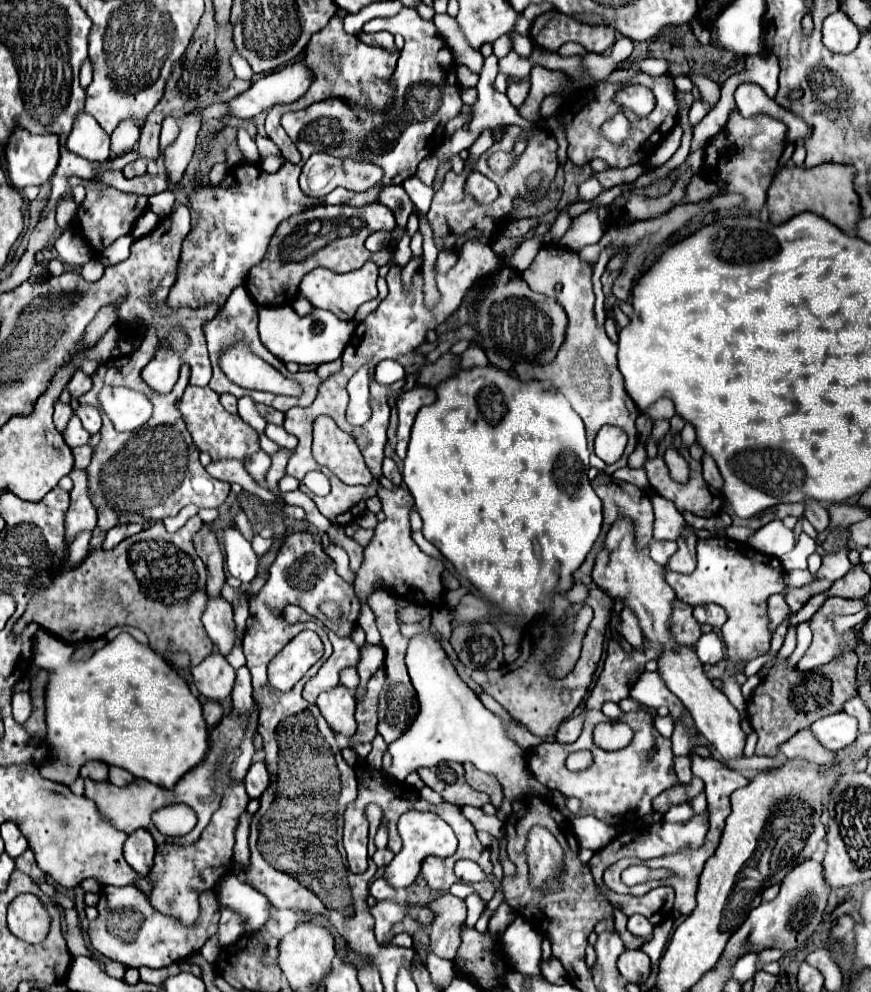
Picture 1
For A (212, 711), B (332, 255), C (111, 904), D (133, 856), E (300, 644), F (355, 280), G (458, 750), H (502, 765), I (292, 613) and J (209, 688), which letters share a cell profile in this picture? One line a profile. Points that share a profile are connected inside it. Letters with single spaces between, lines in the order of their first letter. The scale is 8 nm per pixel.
A
B
C
D
E
F
G H
I
J

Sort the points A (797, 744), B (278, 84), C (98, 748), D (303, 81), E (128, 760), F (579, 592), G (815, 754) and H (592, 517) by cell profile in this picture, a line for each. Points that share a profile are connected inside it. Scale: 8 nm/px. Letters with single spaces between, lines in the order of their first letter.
A G
B D
C E
F
H

